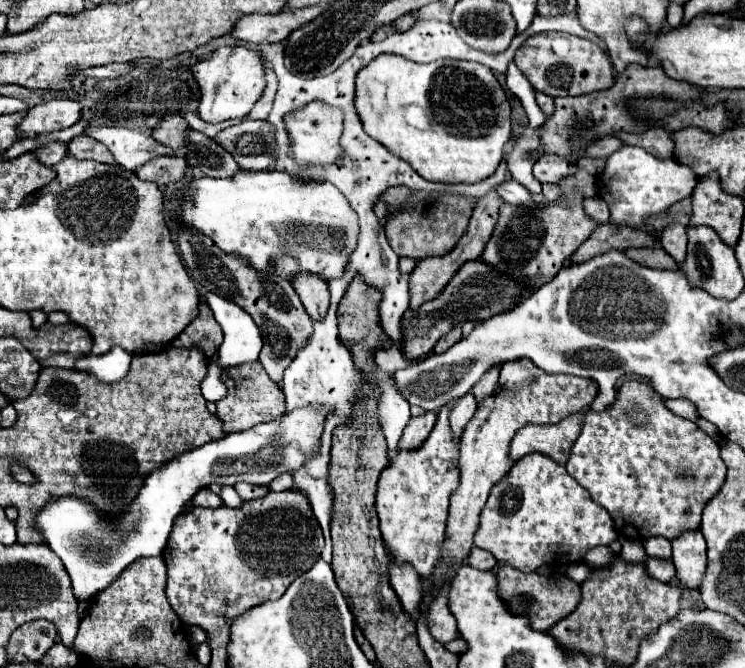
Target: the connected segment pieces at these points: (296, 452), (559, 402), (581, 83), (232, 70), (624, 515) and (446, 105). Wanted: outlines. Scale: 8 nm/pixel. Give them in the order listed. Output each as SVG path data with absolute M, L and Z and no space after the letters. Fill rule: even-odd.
M299 407L293 409L291 413L285 413L269 423L259 423L251 429L245 431L237 431L237 433L229 433L219 441L209 441L199 449L191 449L181 453L181 457L171 459L169 463L153 469L137 497L125 507L123 515L115 521L105 521L105 517L101 517L101 513L85 499L77 497L77 495L63 495L63 497L55 497L51 501L47 501L41 511L35 517L35 531L43 535L45 543L55 551L55 555L59 555L59 559L63 561L71 583L73 583L73 593L77 601L91 601L93 597L97 597L97 593L105 591L109 585L113 585L121 573L139 557L155 557L161 555L165 549L165 543L169 539L173 521L177 515L181 515L181 511L185 509L185 505L193 499L193 495L197 491L201 491L203 487L209 487L213 483L217 485L235 485L239 481L251 483L251 485L269 485L275 477L279 477L281 473L293 473L297 469L301 469L309 457L319 453L319 445L321 445L321 431L325 425L325 417L331 409L329 407Z
M529 359L503 363L497 387L501 389L491 393L491 397L479 403L477 413L467 423L461 435L461 457L459 457L461 485L451 495L445 543L441 547L441 561L437 563L437 569L433 571L429 581L421 579L427 585L425 589L433 591L433 601L421 613L427 619L429 633L439 643L449 643L451 639L457 637L457 623L447 605L449 589L451 589L453 577L457 575L457 569L463 565L463 561L469 557L473 549L473 535L479 527L479 513L485 507L491 487L497 481L501 481L509 473L509 469L515 465L515 461L509 457L509 445L511 445L513 435L529 423L555 425L567 415L585 411L597 397L595 381L575 377L575 375L549 375L537 369Z
M549 31L529 37L525 45L517 49L513 63L533 83L535 91L541 91L551 97L587 95L593 91L609 89L615 81L615 71L609 61L609 55L597 43L567 33Z
M221 47L209 59L193 65L191 71L201 87L199 115L207 123L221 123L227 119L245 117L265 89L265 67L261 55L247 47Z
M641 381L625 383L619 389L617 401L611 409L601 413L585 413L581 435L571 449L567 473L591 493L595 503L609 511L615 529L621 531L619 535L635 541L645 541L657 535L673 541L683 531L697 529L701 523L703 505L709 503L709 499L725 483L725 463L719 457L719 445L693 421L671 413L655 389ZM631 411L643 411L647 421L633 423Z
M381 53L377 55L369 65L365 65L363 69L359 69L357 79L355 79L355 109L357 115L363 123L363 129L369 137L381 141L381 145L385 145L391 153L395 153L397 157L405 159L423 179L429 181L443 181L443 183L475 183L481 181L485 177L489 177L497 165L503 159L503 147L511 137L511 109L509 109L509 101L507 95L503 91L503 87L499 85L499 81L495 79L495 75L481 63L473 63L473 61L459 61L459 59L441 59L441 61L433 61L433 63L415 63L407 57L401 55L393 55L393 53Z

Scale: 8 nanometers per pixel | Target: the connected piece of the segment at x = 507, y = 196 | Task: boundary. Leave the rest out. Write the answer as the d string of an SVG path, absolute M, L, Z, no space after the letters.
M513 179L503 181L497 187L497 193L499 193L499 197L503 201L507 201L511 205L529 205L531 203L531 193L523 185L519 185L517 181L513 181Z

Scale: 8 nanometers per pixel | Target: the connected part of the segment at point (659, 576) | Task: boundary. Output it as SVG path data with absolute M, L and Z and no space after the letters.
M649 557L647 559L647 573L651 577L655 577L657 581L669 583L675 577L675 565L669 559L657 559L657 557Z

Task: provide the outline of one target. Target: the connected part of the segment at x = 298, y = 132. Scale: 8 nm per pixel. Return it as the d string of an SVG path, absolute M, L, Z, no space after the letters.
M313 101L313 103L305 105L303 109L289 113L285 117L285 125L291 135L291 151L293 151L293 159L297 163L325 165L325 163L339 159L339 155L341 155L339 137L341 137L341 129L343 129L339 109L329 109L329 105L323 105L321 101Z

